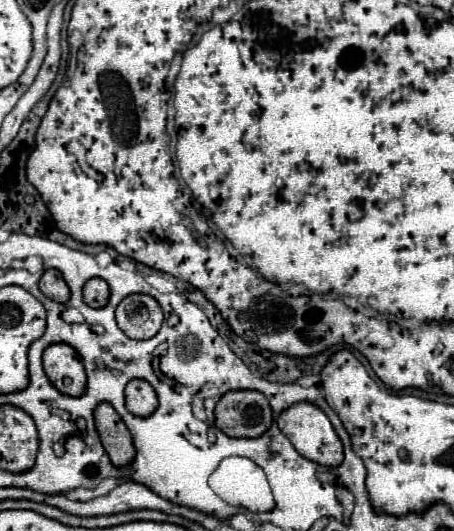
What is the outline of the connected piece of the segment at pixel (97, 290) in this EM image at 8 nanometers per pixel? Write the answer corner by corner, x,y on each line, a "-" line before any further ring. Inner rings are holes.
89,279
83,287
83,299
89,307
105,307
109,301
109,285
103,279

